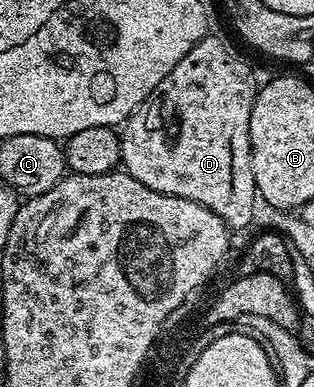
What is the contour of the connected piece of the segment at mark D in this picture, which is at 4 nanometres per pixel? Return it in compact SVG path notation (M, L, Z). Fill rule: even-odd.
M213 35L204 36L178 62L175 70L159 82L148 100L125 121L120 133L120 163L124 171L143 182L143 186L159 194L199 202L210 208L230 229L237 230L252 222L253 207L259 204L249 145L249 123L259 80L253 77L252 66L239 53L232 52Z

